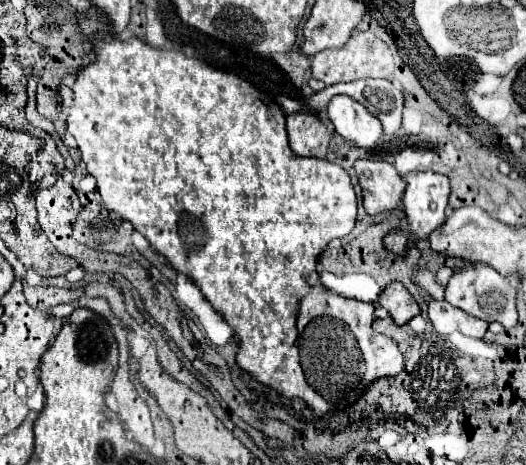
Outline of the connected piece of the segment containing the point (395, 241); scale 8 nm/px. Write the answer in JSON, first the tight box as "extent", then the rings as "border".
{"extent":[383,171,449,257],"border":[[[413,171],[413,173],[403,175],[403,181],[407,183],[407,189],[403,195],[403,211],[405,211],[407,227],[393,229],[383,239],[385,249],[399,257],[405,257],[409,253],[409,247],[411,247],[409,241],[427,239],[429,233],[433,233],[435,229],[439,229],[445,223],[447,219],[445,209],[447,209],[447,199],[449,199],[449,179],[445,175],[439,175],[433,171]]]}

